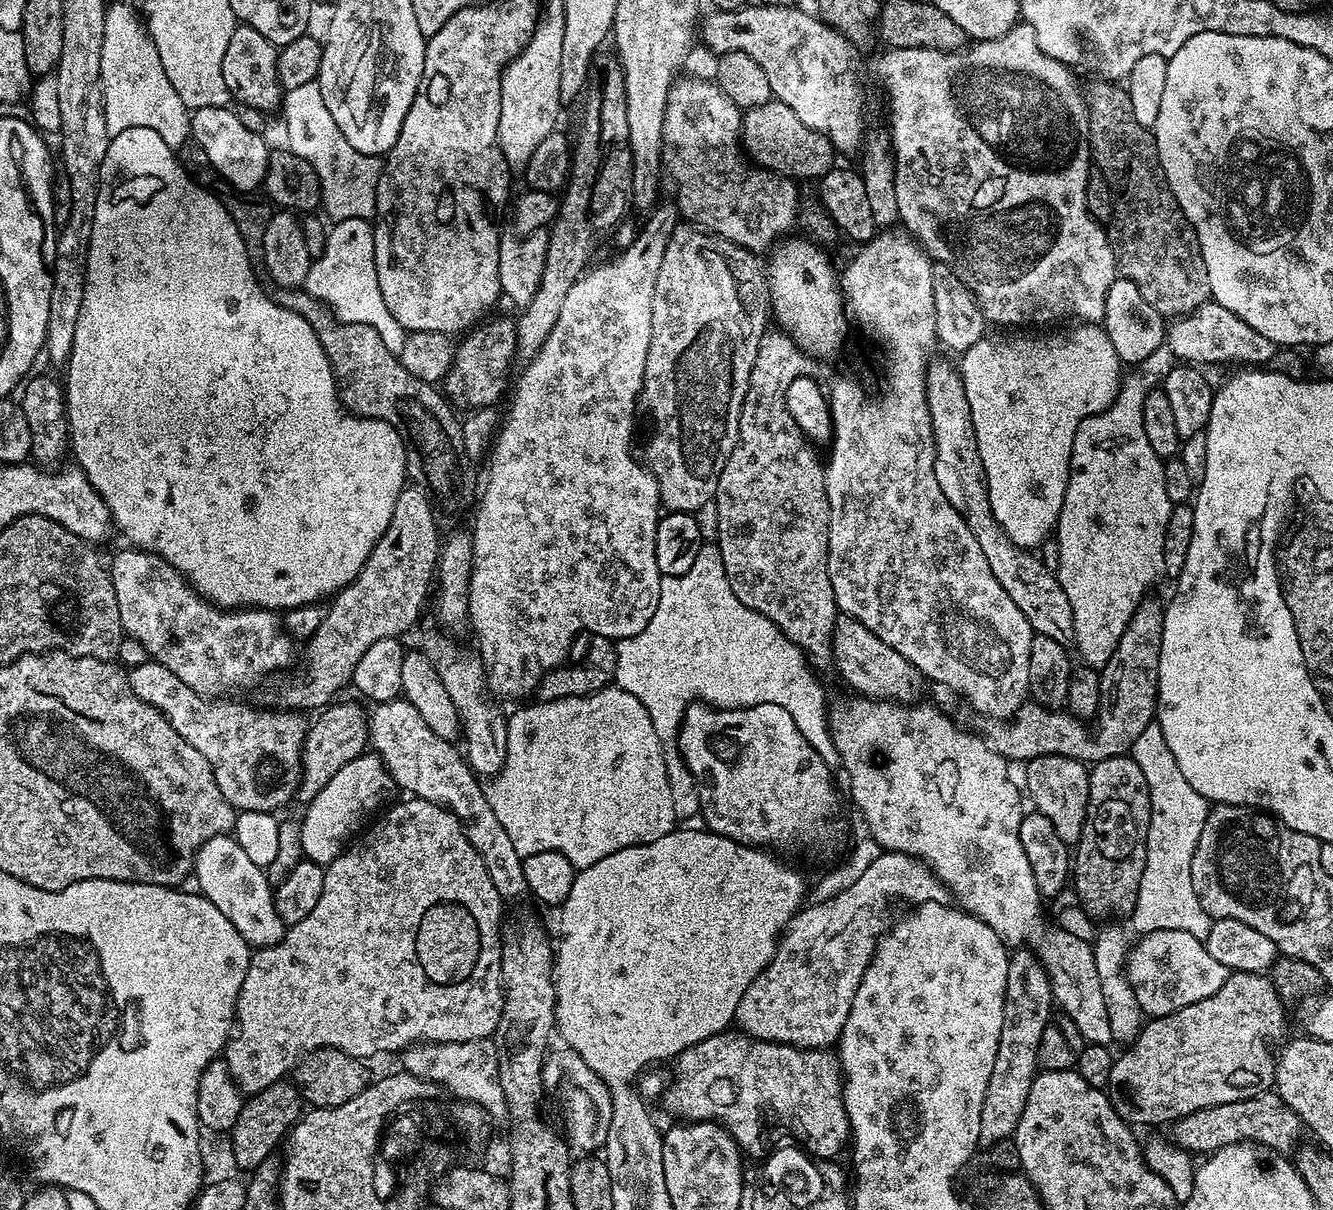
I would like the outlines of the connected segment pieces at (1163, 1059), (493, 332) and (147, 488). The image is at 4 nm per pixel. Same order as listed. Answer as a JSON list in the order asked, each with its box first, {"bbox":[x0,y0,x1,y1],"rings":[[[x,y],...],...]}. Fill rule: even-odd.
[{"bbox":[1106,971,1285,1126],"rings":[[[1233,971],[1222,982],[1222,990],[1210,994],[1210,998],[1149,1019],[1130,1047],[1113,1059],[1106,1091],[1114,1110],[1132,1126],[1168,1126],[1186,1114],[1226,1102],[1242,1102],[1269,1091],[1276,1083],[1276,1056],[1271,1044],[1285,1039],[1284,1008],[1285,1001],[1280,999],[1267,975]]]},{"bbox":[442,316,516,410],"rings":[[[500,316],[497,320],[485,319],[477,323],[463,337],[464,341],[455,345],[456,356],[448,375],[442,381],[443,391],[453,405],[461,404],[464,410],[492,408],[505,396],[510,388],[508,375],[514,369],[516,359],[516,322],[515,319]],[[468,336],[468,337],[467,337]],[[508,388],[508,389],[507,389]]]},{"bbox":[66,126,408,610],"rings":[[[134,126],[134,127],[133,127],[133,128],[132,128],[132,129],[128,129],[128,130],[123,130],[123,132],[121,132],[121,133],[118,133],[118,134],[116,134],[116,135],[113,135],[113,136],[112,136],[112,137],[111,137],[111,139],[109,139],[109,142],[108,142],[108,149],[107,149],[107,150],[106,150],[106,158],[105,158],[105,159],[104,159],[104,161],[103,161],[103,162],[102,162],[102,166],[101,166],[101,167],[100,167],[100,185],[99,185],[99,186],[98,186],[98,202],[97,202],[97,203],[96,203],[96,205],[95,205],[95,206],[94,206],[94,230],[93,230],[93,231],[92,231],[92,233],[91,233],[91,234],[90,234],[90,250],[89,250],[89,251],[88,251],[88,265],[87,265],[87,266],[86,266],[86,282],[85,282],[85,283],[84,283],[84,293],[83,293],[83,294],[82,294],[82,310],[81,310],[81,311],[80,311],[80,313],[79,313],[79,314],[78,314],[78,326],[77,326],[77,328],[75,328],[75,329],[74,329],[74,346],[73,346],[73,347],[72,347],[72,352],[71,352],[71,354],[70,354],[70,355],[69,355],[69,356],[68,356],[68,358],[67,358],[67,361],[66,361],[66,369],[67,369],[67,368],[68,368],[68,384],[67,384],[67,380],[66,380],[66,403],[67,403],[67,406],[68,406],[68,435],[69,435],[69,437],[70,437],[70,452],[71,452],[71,455],[72,455],[72,456],[73,456],[73,457],[74,457],[74,456],[75,456],[75,455],[76,455],[76,460],[75,460],[75,463],[76,463],[76,464],[77,464],[77,465],[78,465],[78,467],[80,467],[80,469],[82,469],[82,470],[83,470],[83,472],[84,472],[84,473],[85,473],[85,474],[86,474],[86,478],[90,478],[90,486],[94,486],[94,490],[98,490],[98,494],[99,494],[99,495],[100,495],[100,496],[101,496],[101,497],[102,497],[102,499],[104,499],[104,501],[105,501],[105,502],[106,502],[106,506],[107,506],[107,507],[108,507],[108,509],[109,509],[109,510],[110,510],[110,514],[111,514],[111,515],[112,515],[112,523],[113,523],[113,525],[115,525],[115,527],[116,527],[116,528],[117,528],[117,529],[118,529],[118,532],[121,532],[121,534],[122,534],[122,535],[124,535],[124,536],[125,536],[125,538],[126,538],[126,539],[128,539],[128,541],[127,541],[127,543],[128,543],[128,544],[129,544],[129,545],[132,545],[132,546],[135,546],[135,547],[138,547],[138,548],[142,548],[142,549],[144,549],[144,551],[145,551],[145,552],[153,552],[153,554],[154,554],[154,555],[155,555],[155,556],[161,556],[161,557],[162,557],[162,559],[163,559],[163,560],[165,560],[165,561],[166,561],[166,562],[170,562],[170,566],[174,566],[174,567],[175,567],[175,568],[176,568],[176,569],[178,569],[178,570],[179,570],[179,571],[180,571],[180,572],[181,572],[181,574],[183,574],[183,576],[184,576],[184,578],[185,578],[185,580],[187,580],[187,581],[188,581],[188,583],[189,583],[189,584],[191,584],[191,585],[192,585],[192,587],[193,587],[193,588],[195,588],[195,589],[196,589],[196,591],[197,591],[197,592],[199,592],[199,593],[200,593],[200,595],[201,595],[201,596],[203,596],[203,597],[204,597],[204,599],[205,599],[205,600],[208,600],[208,601],[210,601],[210,603],[211,603],[211,604],[216,604],[216,605],[217,605],[217,606],[218,606],[218,607],[220,607],[220,608],[227,608],[227,609],[229,609],[229,610],[239,610],[239,609],[241,609],[241,608],[267,608],[267,609],[269,609],[269,610],[287,610],[287,609],[289,609],[289,608],[297,608],[297,607],[298,607],[298,606],[302,606],[302,605],[303,605],[303,604],[318,604],[318,603],[321,603],[321,602],[324,602],[324,601],[327,601],[327,600],[328,600],[328,599],[329,599],[329,597],[331,597],[331,596],[332,596],[332,595],[333,595],[333,594],[335,594],[335,593],[337,593],[337,592],[339,592],[339,591],[340,591],[340,589],[341,589],[341,588],[344,588],[344,587],[346,587],[346,586],[347,586],[347,584],[348,584],[348,583],[349,583],[349,582],[350,582],[350,581],[352,581],[352,579],[353,579],[353,578],[354,578],[354,577],[355,577],[355,576],[357,576],[357,575],[358,575],[358,573],[360,573],[360,571],[361,571],[361,570],[362,570],[362,569],[363,569],[363,568],[364,568],[364,563],[365,563],[365,562],[366,562],[366,558],[370,558],[370,550],[374,550],[374,546],[375,546],[375,545],[376,545],[376,543],[377,543],[377,542],[378,542],[378,538],[382,538],[382,534],[386,534],[386,526],[390,526],[390,514],[394,514],[394,506],[395,506],[395,505],[396,505],[396,499],[397,499],[397,498],[398,498],[398,494],[399,494],[399,493],[400,493],[400,491],[401,491],[401,490],[403,490],[403,488],[405,488],[405,486],[406,486],[406,477],[407,477],[407,475],[408,475],[408,467],[407,467],[407,466],[406,466],[406,450],[405,450],[405,449],[404,449],[404,439],[403,439],[403,438],[401,438],[401,437],[400,437],[400,435],[399,435],[399,434],[398,434],[398,430],[394,430],[394,426],[390,426],[390,425],[388,425],[388,424],[387,424],[387,422],[386,422],[386,421],[380,421],[380,420],[376,420],[376,419],[375,419],[375,420],[371,420],[371,419],[370,419],[370,418],[368,418],[368,417],[362,417],[362,416],[355,416],[355,415],[353,415],[353,414],[352,414],[352,413],[351,413],[351,412],[349,412],[349,411],[348,411],[348,410],[347,410],[347,409],[346,409],[346,408],[345,408],[345,407],[344,407],[344,405],[342,405],[342,404],[341,404],[341,402],[340,402],[340,396],[339,396],[339,394],[338,394],[338,392],[337,392],[337,378],[336,378],[336,376],[335,376],[335,374],[334,374],[334,373],[333,373],[333,372],[332,372],[332,368],[331,368],[331,362],[330,362],[330,361],[328,361],[328,359],[327,359],[327,358],[326,358],[326,350],[325,350],[325,349],[324,349],[324,347],[323,347],[323,346],[322,346],[322,342],[318,342],[318,334],[317,334],[317,333],[316,333],[316,332],[315,332],[315,330],[314,330],[314,329],[312,329],[312,327],[311,327],[311,326],[310,326],[310,322],[306,322],[306,318],[302,318],[302,317],[301,317],[301,316],[300,316],[300,315],[298,315],[298,314],[297,314],[297,313],[296,313],[296,312],[295,312],[295,311],[294,311],[294,310],[290,310],[290,309],[289,309],[289,308],[285,308],[285,307],[284,307],[284,305],[283,305],[283,303],[280,303],[280,302],[277,302],[277,301],[276,301],[276,304],[275,304],[275,302],[274,302],[274,301],[272,301],[272,300],[271,300],[271,298],[270,298],[270,297],[268,297],[268,296],[267,296],[267,294],[266,294],[266,293],[264,293],[264,288],[263,288],[263,286],[262,286],[262,285],[260,285],[260,284],[259,284],[259,282],[258,282],[258,281],[256,281],[256,272],[255,272],[255,270],[254,270],[254,269],[252,269],[252,268],[255,268],[255,267],[254,267],[254,262],[253,262],[253,261],[252,261],[252,259],[250,259],[250,258],[249,258],[249,257],[248,257],[248,251],[247,251],[247,250],[246,250],[246,246],[245,246],[245,245],[244,245],[244,243],[243,243],[243,242],[242,242],[242,234],[238,234],[238,226],[234,226],[234,222],[233,222],[233,221],[232,221],[232,219],[231,219],[231,218],[230,218],[230,214],[229,214],[229,213],[228,213],[228,211],[227,211],[227,210],[226,210],[226,209],[224,209],[224,201],[223,201],[223,199],[221,199],[221,197],[220,197],[220,196],[219,196],[219,195],[216,195],[216,196],[211,196],[211,194],[210,194],[210,193],[208,193],[208,192],[211,192],[211,191],[209,191],[209,189],[208,189],[208,188],[207,188],[207,187],[204,187],[204,186],[201,186],[201,185],[199,185],[199,184],[197,184],[197,183],[196,183],[196,181],[195,181],[195,180],[193,180],[193,179],[192,179],[192,177],[191,177],[191,176],[189,176],[189,174],[188,174],[188,171],[187,171],[187,170],[185,170],[185,168],[184,168],[184,165],[183,165],[183,164],[181,164],[181,162],[180,162],[180,158],[179,158],[179,155],[177,155],[177,153],[176,153],[176,152],[175,152],[175,151],[174,151],[174,150],[173,150],[173,148],[171,148],[171,147],[170,147],[170,146],[168,146],[168,145],[167,145],[167,144],[166,144],[166,142],[164,142],[164,141],[163,141],[163,140],[162,140],[162,135],[161,135],[161,134],[158,134],[158,132],[157,132],[157,131],[155,131],[155,130],[152,130],[152,129],[147,129],[147,128],[146,128],[146,126]]]}]

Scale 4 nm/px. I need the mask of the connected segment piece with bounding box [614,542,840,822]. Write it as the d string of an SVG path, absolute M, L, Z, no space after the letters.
M705 542L705 544L700 547L698 550L698 558L694 558L694 566L690 566L690 570L686 570L686 574L682 574L681 576L665 576L661 579L658 606L654 610L654 618L650 618L650 622L646 622L646 630L642 630L642 634L634 634L625 640L615 641L615 645L615 687L634 694L634 698L638 698L638 702L642 702L642 706L646 706L646 714L650 714L650 722L654 722L654 734L658 734L661 744L668 746L664 749L666 778L670 778L670 794L674 801L674 814L676 815L677 821L692 822L695 821L692 819L697 819L697 817L700 816L700 795L698 794L698 786L696 785L694 774L690 774L684 757L680 754L679 747L672 746L671 748L671 744L675 745L677 743L680 734L680 724L684 721L684 711L688 709L689 704L693 702L703 702L716 710L726 708L753 708L759 704L777 704L778 706L782 706L782 710L786 710L786 714L790 714L790 718L794 718L794 722L798 726L798 730L802 730L802 736L806 738L806 742L810 742L810 746L814 746L814 750L818 750L818 754L822 759L824 759L829 766L840 764L840 755L834 746L832 731L828 728L828 713L830 708L827 703L824 705L824 688L816 681L817 673L814 671L812 665L809 664L806 653L790 638L786 638L786 634L782 634L782 630L778 630L778 626L774 622L770 622L770 618L766 618L762 614L750 610L742 602L738 602L734 590L730 590L730 582L726 578L722 554L715 543Z

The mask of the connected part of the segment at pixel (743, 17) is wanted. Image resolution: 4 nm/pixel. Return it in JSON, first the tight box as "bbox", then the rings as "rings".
{"bbox":[698,2,864,153],"rings":[[[774,2],[768,4],[756,4],[746,8],[739,8],[738,10],[730,10],[729,12],[718,12],[715,10],[709,11],[709,16],[705,15],[698,24],[698,36],[704,39],[706,47],[712,51],[712,54],[719,54],[722,52],[745,52],[750,54],[750,58],[754,58],[754,62],[758,62],[758,66],[762,66],[762,70],[766,73],[766,79],[770,82],[770,90],[775,99],[782,101],[786,106],[790,106],[790,110],[794,110],[794,114],[798,114],[798,122],[805,123],[810,126],[810,130],[821,132],[822,135],[832,143],[833,149],[837,153],[852,152],[861,147],[864,136],[864,88],[860,85],[860,72],[856,69],[856,52],[851,40],[837,32],[831,24],[825,24],[819,15],[813,14],[811,16],[808,12],[803,12],[800,8],[795,6],[778,6]]]}

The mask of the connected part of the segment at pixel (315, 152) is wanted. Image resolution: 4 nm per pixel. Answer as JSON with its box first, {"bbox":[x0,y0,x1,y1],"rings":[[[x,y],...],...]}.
{"bbox":[281,80,381,222],"rings":[[[311,80],[305,85],[287,89],[282,98],[281,114],[286,132],[285,147],[314,167],[320,178],[321,207],[331,217],[329,219],[334,222],[346,218],[371,219],[376,213],[381,157],[362,154],[346,141],[323,102],[319,81]]]}

